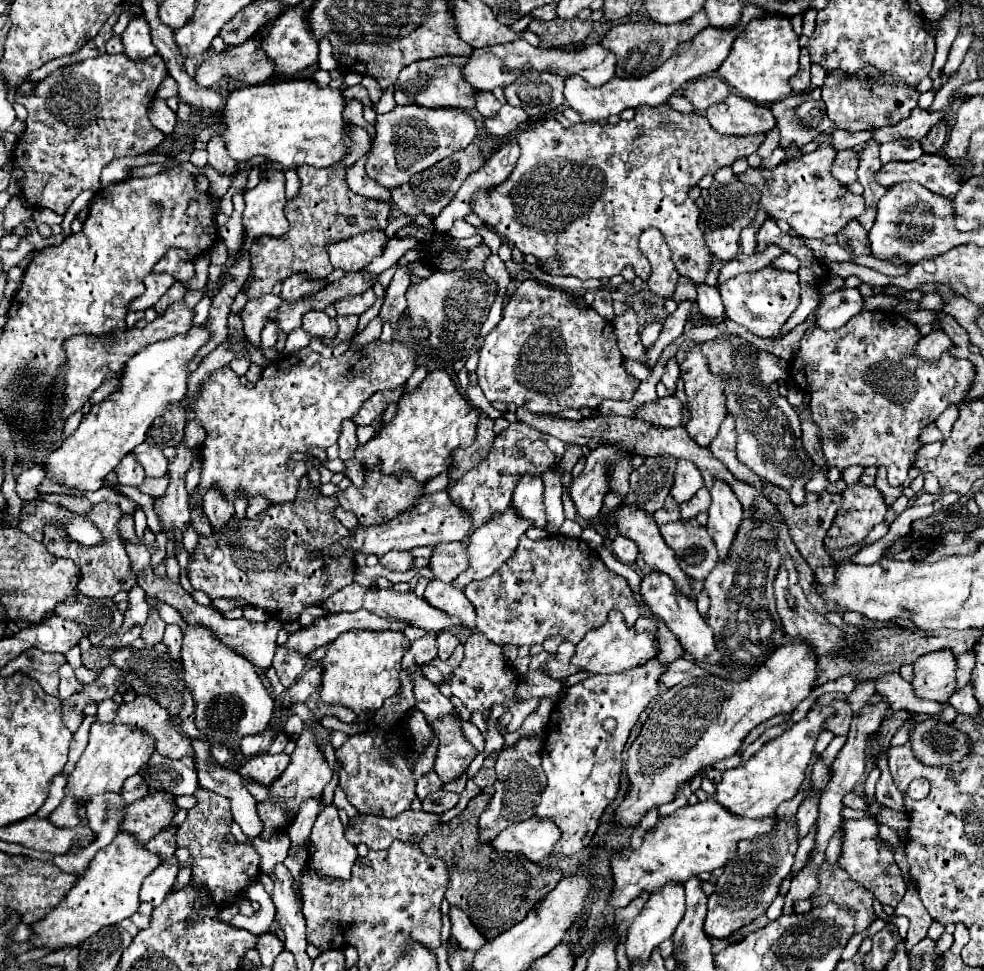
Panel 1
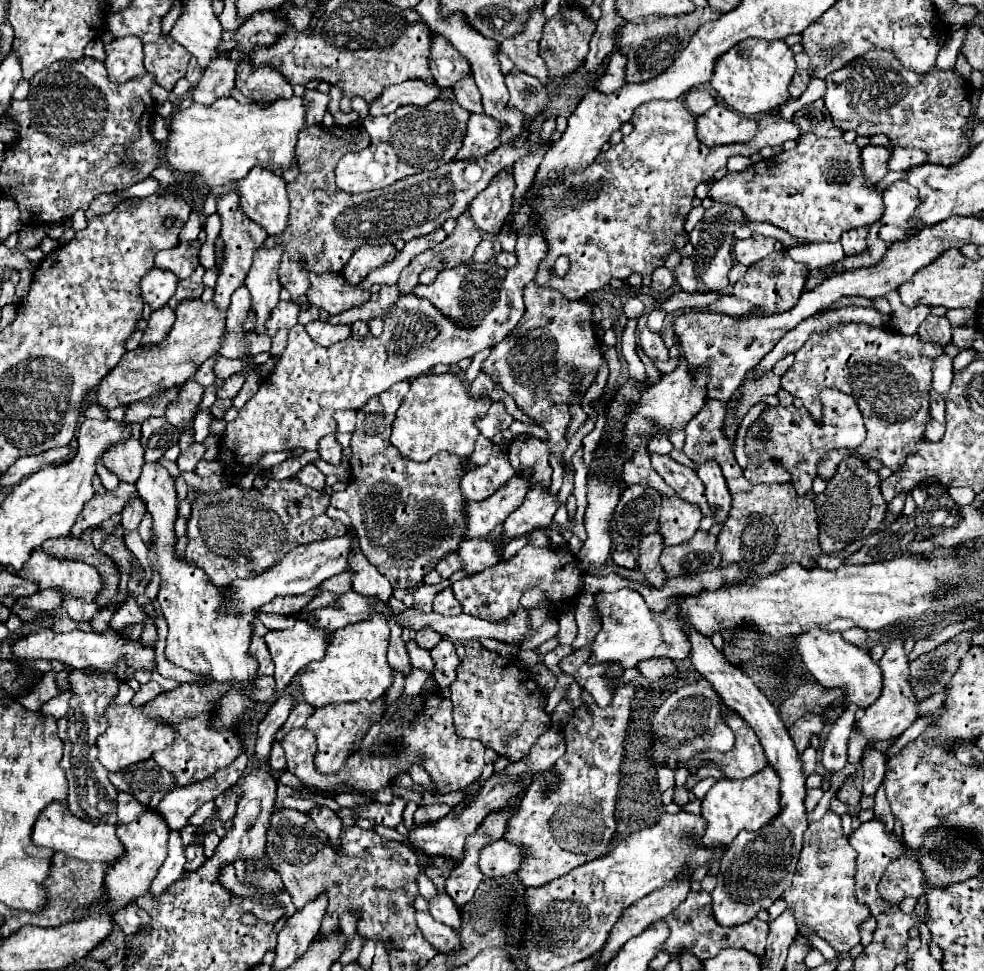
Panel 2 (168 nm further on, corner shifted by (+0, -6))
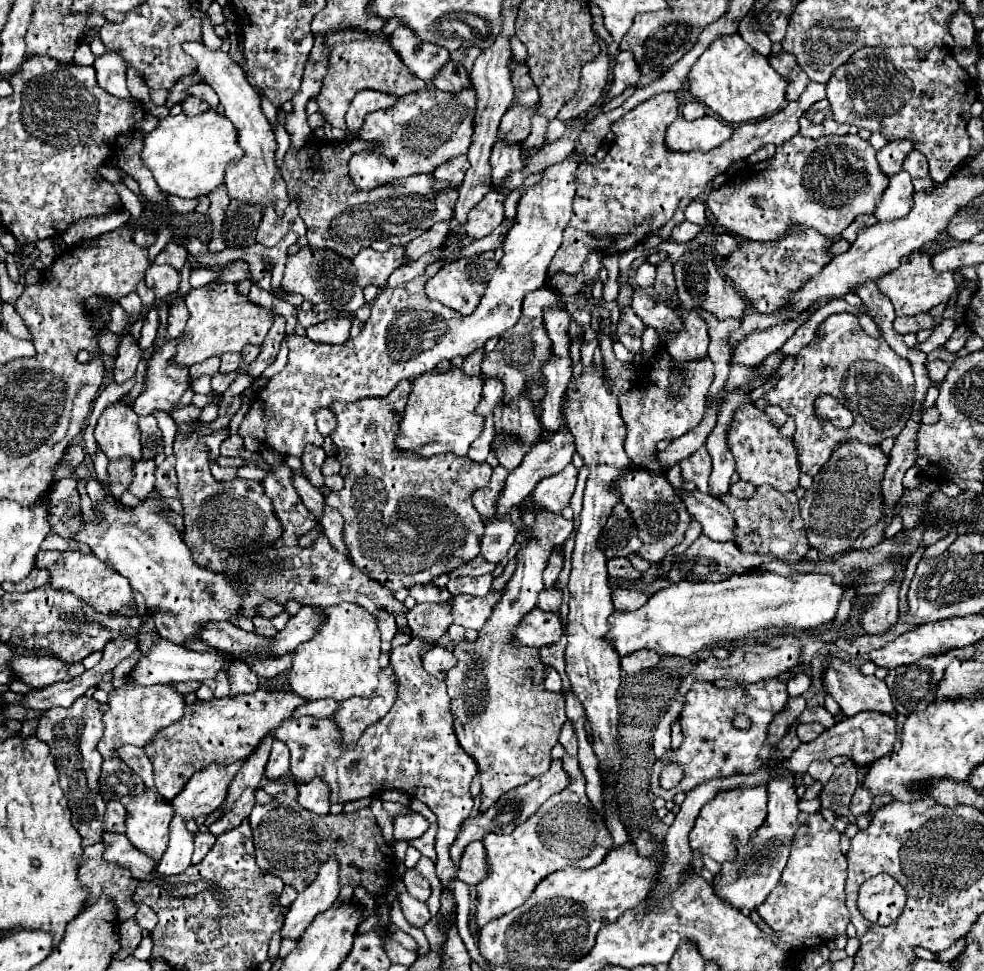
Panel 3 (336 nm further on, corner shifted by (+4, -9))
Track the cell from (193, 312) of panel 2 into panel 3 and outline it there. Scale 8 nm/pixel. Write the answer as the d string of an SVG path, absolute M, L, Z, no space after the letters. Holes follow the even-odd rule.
M214 283L214 289L200 287L192 289L186 295L186 305L190 311L188 325L182 333L184 341L178 345L176 353L176 363L180 365L194 365L202 363L204 359L212 355L222 355L222 353L240 353L244 345L262 345L266 333L272 327L274 321L274 311L270 307L260 307L252 303L246 295L240 295L236 291L234 283Z

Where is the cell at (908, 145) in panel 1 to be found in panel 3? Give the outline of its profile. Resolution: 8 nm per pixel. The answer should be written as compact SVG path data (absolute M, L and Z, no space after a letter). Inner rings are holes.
M912 151L906 161L904 161L904 169L912 175L912 177L928 177L928 163L926 157L920 151Z

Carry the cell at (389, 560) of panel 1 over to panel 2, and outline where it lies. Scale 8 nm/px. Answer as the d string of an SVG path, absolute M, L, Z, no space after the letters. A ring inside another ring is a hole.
M400 382L392 386L392 390L386 390L384 394L378 394L376 398L368 400L364 408L358 410L358 420L356 420L356 430L352 434L352 458L350 458L350 470L352 476L348 480L348 488L344 492L334 492L330 496L330 504L334 508L344 510L352 518L352 526L356 530L360 550L388 578L392 588L404 588L414 592L416 586L422 582L422 578L434 570L438 560L454 552L456 546L464 540L460 538L460 502L464 502L460 494L460 468L466 464L466 458L456 458L452 454L436 454L436 458L418 464L418 462L408 462L396 454L396 448L388 442L390 426L396 418L396 410L408 392L410 382Z

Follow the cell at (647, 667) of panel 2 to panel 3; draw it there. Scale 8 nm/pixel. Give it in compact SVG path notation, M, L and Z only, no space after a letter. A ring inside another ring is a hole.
M640 649L640 651L634 651L630 655L624 655L622 657L622 669L626 673L638 673L642 669L650 669L658 663L658 653L656 651L650 651L650 649Z

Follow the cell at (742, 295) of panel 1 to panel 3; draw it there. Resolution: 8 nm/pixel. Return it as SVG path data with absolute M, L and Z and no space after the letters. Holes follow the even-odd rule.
M792 225L790 233L786 233L784 237L764 243L748 241L736 233L732 233L732 237L738 237L740 245L724 259L722 273L734 283L740 293L744 293L746 299L750 299L750 303L760 313L774 313L776 305L784 301L784 293L800 289L800 285L804 285L804 281L808 281L812 273L818 273L832 261L832 255L828 253L832 241L822 233L816 233L816 229L798 229L798 225Z

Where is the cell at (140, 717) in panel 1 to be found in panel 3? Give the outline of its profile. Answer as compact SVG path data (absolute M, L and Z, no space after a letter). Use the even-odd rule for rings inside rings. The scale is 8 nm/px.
M258 689L256 693L236 699L224 697L186 705L186 711L178 723L160 729L154 739L144 745L144 753L154 763L156 791L172 801L184 789L192 773L200 771L204 765L212 761L230 765L234 761L248 759L262 743L262 739L272 735L280 723L290 719L294 709L304 703L306 701L292 691Z

